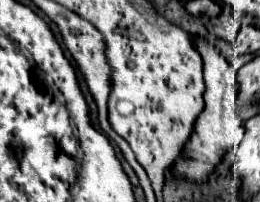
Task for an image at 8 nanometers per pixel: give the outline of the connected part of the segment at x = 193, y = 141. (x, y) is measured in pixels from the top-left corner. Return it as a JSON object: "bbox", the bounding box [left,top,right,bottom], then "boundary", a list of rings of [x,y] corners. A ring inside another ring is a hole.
{"bbox":[172,39,244,181],"boundary":[[[206,39],[196,41],[196,49],[204,61],[204,79],[206,79],[204,101],[206,101],[206,107],[204,107],[202,115],[198,117],[194,133],[182,151],[184,157],[178,157],[172,169],[174,169],[174,175],[178,175],[178,177],[190,179],[190,181],[204,181],[212,173],[214,165],[222,159],[222,155],[228,149],[238,145],[238,141],[244,135],[244,127],[242,127],[242,121],[240,121],[236,107],[234,107],[236,71],[228,65],[226,57],[220,55],[220,51],[212,43],[208,43]],[[228,67],[230,67],[230,71],[228,71]]]}

